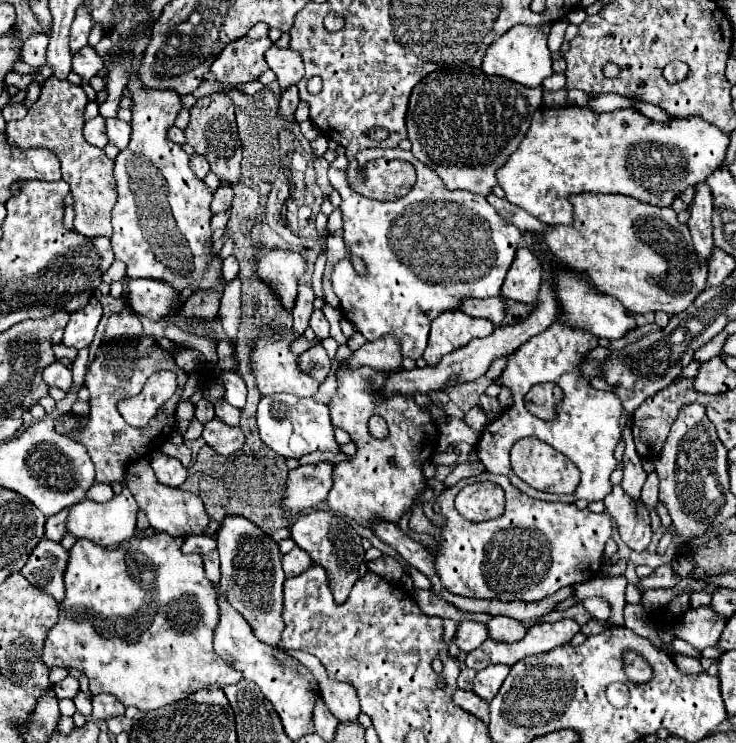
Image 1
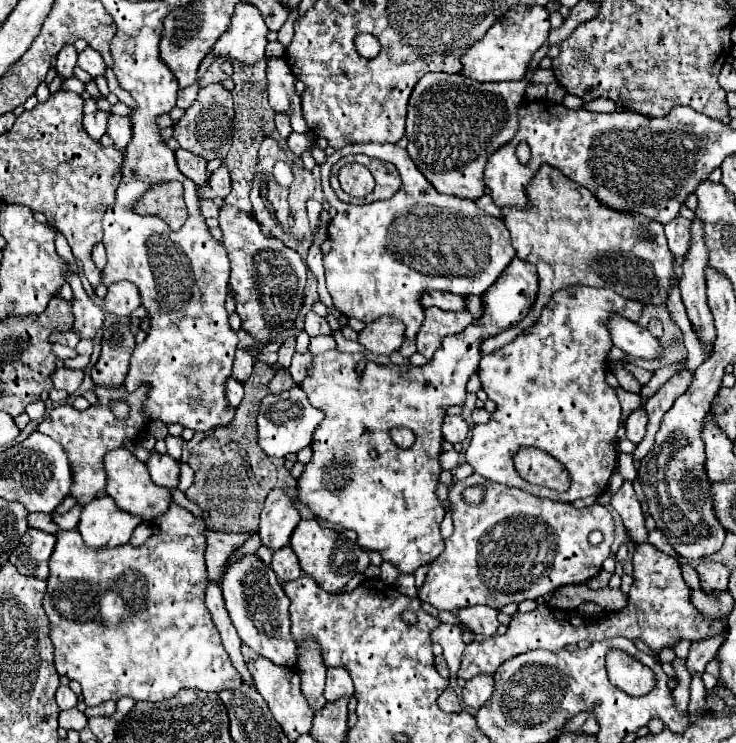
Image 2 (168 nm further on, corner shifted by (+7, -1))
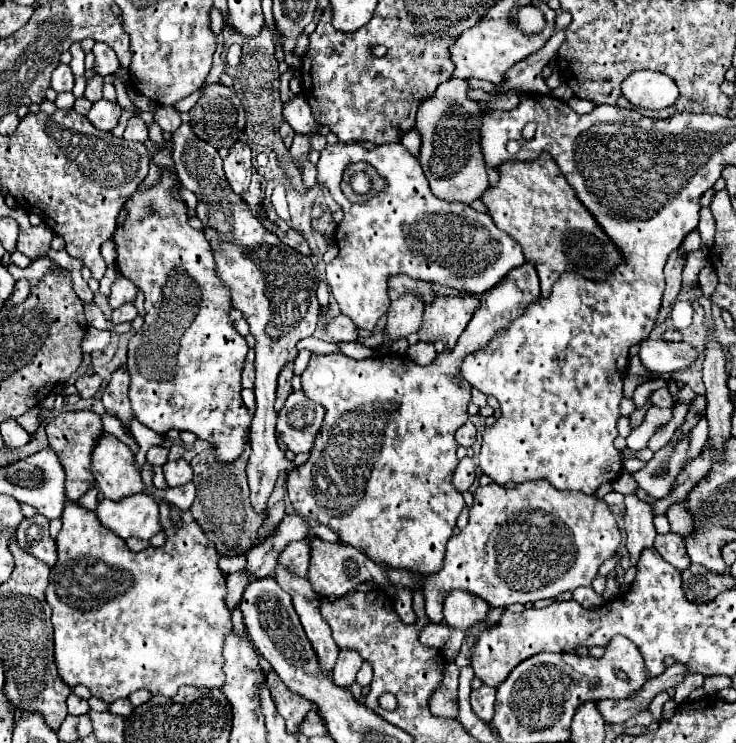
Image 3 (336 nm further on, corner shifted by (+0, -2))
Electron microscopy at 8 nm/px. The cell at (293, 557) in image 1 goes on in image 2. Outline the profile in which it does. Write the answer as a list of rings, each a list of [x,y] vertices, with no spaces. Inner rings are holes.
[[[284,546],[284,548],[276,550],[270,566],[276,572],[276,576],[278,576],[280,582],[290,582],[290,580],[296,580],[296,578],[300,578],[304,574],[302,568],[300,568],[300,564],[298,564],[298,558],[292,552],[290,546]]]

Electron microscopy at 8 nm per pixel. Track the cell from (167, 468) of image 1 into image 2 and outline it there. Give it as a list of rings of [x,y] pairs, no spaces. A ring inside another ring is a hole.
[[[150,452],[150,458],[146,462],[150,478],[154,484],[164,486],[168,490],[178,488],[178,474],[180,474],[180,466],[178,460],[170,458],[168,454],[158,454],[158,452]]]

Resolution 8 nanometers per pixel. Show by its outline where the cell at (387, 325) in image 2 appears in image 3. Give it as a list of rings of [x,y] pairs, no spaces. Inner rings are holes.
[[[415,291],[403,293],[397,301],[391,301],[391,307],[387,311],[385,333],[391,335],[393,341],[417,333],[421,327],[421,317],[423,317],[423,301],[419,299],[419,293]]]

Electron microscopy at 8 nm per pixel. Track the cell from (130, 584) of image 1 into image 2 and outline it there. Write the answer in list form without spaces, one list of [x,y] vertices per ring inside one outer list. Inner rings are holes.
[[[172,504],[166,514],[154,520],[154,525],[160,528],[160,534],[148,538],[146,544],[138,548],[124,544],[118,548],[92,550],[84,544],[78,530],[60,530],[56,534],[58,542],[50,556],[44,610],[50,620],[54,666],[58,674],[66,674],[82,684],[86,706],[98,706],[106,700],[116,702],[122,696],[130,696],[136,702],[160,702],[172,698],[182,688],[220,692],[242,684],[240,674],[236,674],[236,668],[220,642],[212,616],[204,606],[208,572],[204,562],[206,540],[202,532],[206,524],[178,504]],[[118,582],[130,582],[132,586],[118,592]]]

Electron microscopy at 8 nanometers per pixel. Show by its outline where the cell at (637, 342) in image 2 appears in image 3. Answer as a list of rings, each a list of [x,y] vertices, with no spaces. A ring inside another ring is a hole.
[[[645,339],[639,343],[639,359],[647,371],[655,373],[673,373],[689,367],[697,357],[697,349],[685,341],[669,343],[669,341],[651,341]]]

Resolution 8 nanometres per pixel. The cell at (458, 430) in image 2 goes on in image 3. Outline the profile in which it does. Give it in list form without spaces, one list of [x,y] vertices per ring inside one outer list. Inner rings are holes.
[[[467,421],[463,427],[457,429],[455,439],[457,439],[459,445],[463,445],[463,447],[471,447],[471,445],[475,443],[475,425],[473,425],[471,421]]]

